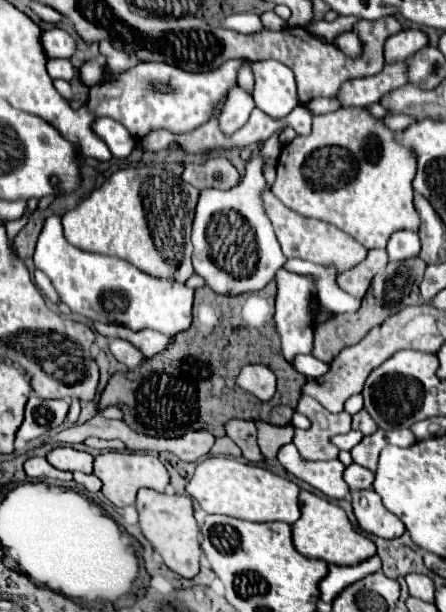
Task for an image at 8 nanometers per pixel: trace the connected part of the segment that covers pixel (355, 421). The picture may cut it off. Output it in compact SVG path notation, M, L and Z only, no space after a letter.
M361 410L361 412L357 412L357 414L352 416L351 427L354 430L363 432L365 436L369 436L369 434L377 432L377 424L373 422L373 418L369 416L369 412L367 412L367 410Z

